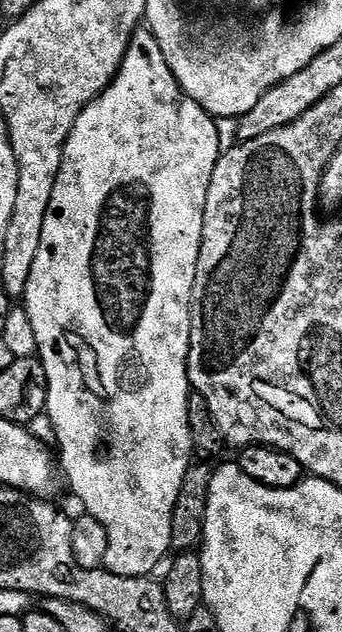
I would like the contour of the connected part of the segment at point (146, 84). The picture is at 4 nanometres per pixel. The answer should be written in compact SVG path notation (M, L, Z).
M134 35L129 39L129 46L125 51L125 57L121 60L121 65L117 69L117 73L113 76L113 81L107 88L101 92L100 97L91 102L79 115L79 119L75 119L75 127L71 131L71 135L67 139L67 143L63 147L63 155L61 156L61 166L59 167L59 175L55 179L55 187L51 191L51 203L47 207L47 215L43 219L43 233L39 239L39 252L35 255L35 264L31 267L31 275L27 279L27 287L23 294L23 308L27 311L27 315L31 321L31 331L35 333L35 343L37 344L36 356L39 358L43 371L47 375L47 383L49 384L49 404L47 406L47 414L54 424L53 437L57 441L56 452L59 454L59 469L65 472L65 477L69 480L69 485L73 488L73 493L79 500L85 504L84 512L95 518L101 524L107 533L107 555L105 556L104 568L110 573L119 575L120 577L148 577L156 574L157 564L168 558L171 553L171 523L172 512L175 511L176 500L179 499L180 488L183 487L184 477L187 475L191 462L194 460L195 454L193 444L191 443L191 435L187 427L187 399L191 392L189 383L189 344L191 343L191 295L195 287L195 271L197 270L197 260L199 259L199 247L203 239L203 215L207 207L207 191L211 183L211 175L215 171L217 161L222 155L223 144L221 145L221 133L217 130L218 122L209 116L207 111L203 111L203 107L199 107L192 101L191 98L185 96L181 92L181 88L177 85L177 80L171 75L171 71L167 67L165 57L161 54L161 49L157 46L157 40L152 35Z

